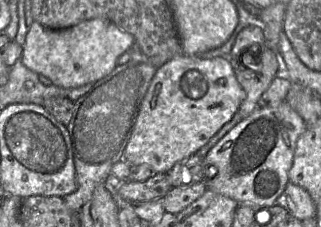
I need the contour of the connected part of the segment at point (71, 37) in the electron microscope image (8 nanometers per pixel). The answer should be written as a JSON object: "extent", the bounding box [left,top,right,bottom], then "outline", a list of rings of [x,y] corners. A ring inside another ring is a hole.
{"extent":[21,18,135,89],"outline":[[[103,18],[85,20],[67,29],[49,29],[33,21],[23,45],[21,61],[25,67],[51,80],[53,85],[70,89],[94,84],[108,76],[117,66],[118,58],[135,43],[134,36]]]}

